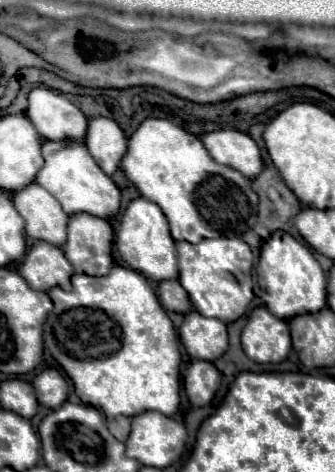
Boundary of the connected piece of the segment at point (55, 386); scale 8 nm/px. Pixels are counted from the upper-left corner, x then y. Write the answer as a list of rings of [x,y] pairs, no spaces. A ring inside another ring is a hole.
[[[46,369],[34,379],[36,397],[44,407],[58,409],[68,397],[68,383],[58,369]]]

